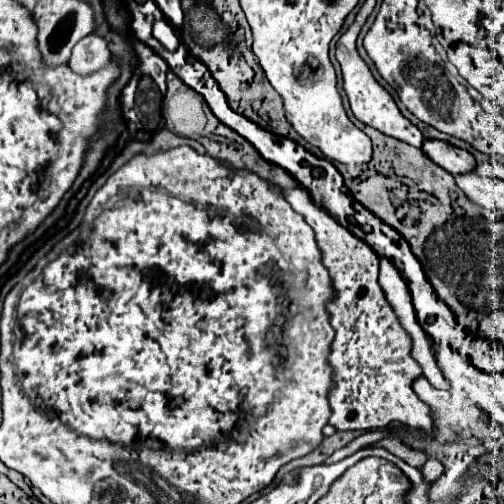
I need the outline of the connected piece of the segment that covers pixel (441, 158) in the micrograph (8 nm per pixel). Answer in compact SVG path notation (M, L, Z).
M426 139L422 143L422 151L442 169L446 169L448 173L468 173L474 171L476 161L474 157L466 151L460 149L456 145L450 145L446 141L438 141L438 139Z

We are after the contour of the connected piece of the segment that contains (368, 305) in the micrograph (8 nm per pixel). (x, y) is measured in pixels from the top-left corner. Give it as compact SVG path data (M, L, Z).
M302 187L284 191L284 195L296 213L304 215L306 223L314 229L316 241L322 249L322 259L336 287L336 299L328 307L332 327L336 331L332 353L328 357L334 367L336 383L330 391L330 423L338 431L368 431L384 429L392 421L400 421L408 431L424 429L426 437L436 437L432 409L412 391L412 381L422 373L422 369L410 357L410 337L398 323L394 311L390 311L390 305L378 287L378 255L374 255L362 239L346 231L346 227L322 211L322 207L314 205Z

